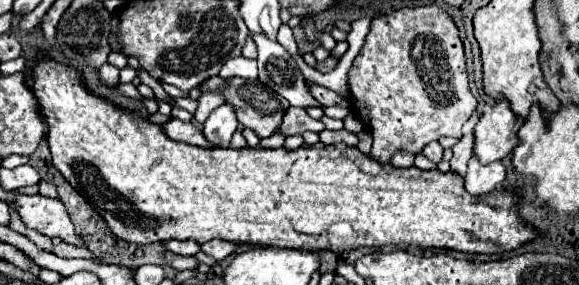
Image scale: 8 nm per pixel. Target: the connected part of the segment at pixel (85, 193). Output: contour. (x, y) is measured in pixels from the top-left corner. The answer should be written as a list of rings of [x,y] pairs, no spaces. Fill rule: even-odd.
[[[50,59],[40,61],[34,67],[34,87],[32,87],[38,103],[40,103],[40,115],[48,123],[48,145],[52,153],[54,167],[64,175],[64,179],[94,207],[94,211],[108,223],[110,231],[124,241],[130,243],[154,243],[154,241],[168,241],[168,239],[194,239],[200,245],[210,239],[222,239],[236,245],[260,245],[260,247],[282,247],[282,249],[304,249],[304,251],[334,251],[344,253],[352,251],[360,245],[366,247],[384,247],[384,245],[416,245],[416,247],[438,247],[438,249],[454,249],[464,253],[502,253],[512,251],[524,245],[526,241],[536,237],[536,231],[526,227],[518,219],[516,211],[516,197],[512,193],[498,191],[490,197],[470,197],[462,185],[462,177],[454,175],[452,171],[440,173],[436,171],[422,171],[418,167],[410,169],[396,169],[394,165],[380,165],[378,161],[370,159],[368,155],[362,155],[356,147],[346,145],[302,145],[296,151],[286,149],[260,149],[260,147],[248,147],[248,149],[202,149],[192,147],[186,143],[172,141],[162,133],[160,125],[154,125],[146,119],[140,119],[136,113],[126,113],[98,97],[94,97],[90,91],[84,89],[80,75],[66,65],[58,65]]]

